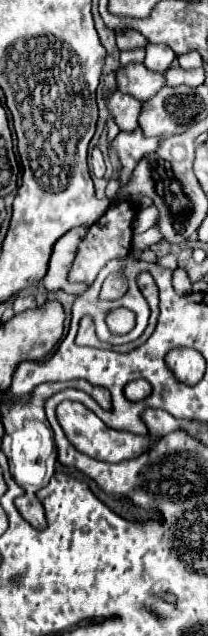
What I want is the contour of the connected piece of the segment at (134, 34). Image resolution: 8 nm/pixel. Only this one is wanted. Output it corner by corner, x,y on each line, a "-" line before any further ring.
133,29
117,31
115,37
117,37
119,49
131,49
131,47
145,47
147,45
147,39
139,31
133,31

